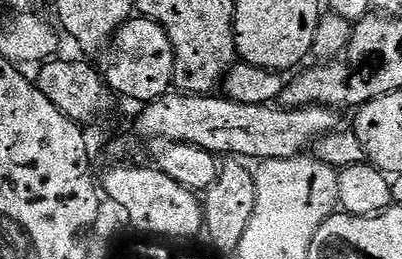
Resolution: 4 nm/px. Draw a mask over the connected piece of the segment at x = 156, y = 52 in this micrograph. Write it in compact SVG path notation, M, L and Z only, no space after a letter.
M132 17L121 24L110 40L106 55L105 78L116 96L123 98L124 95L125 98L139 103L138 105L146 105L172 90L175 68L173 45L165 29L161 29L161 25L157 25L152 19Z

